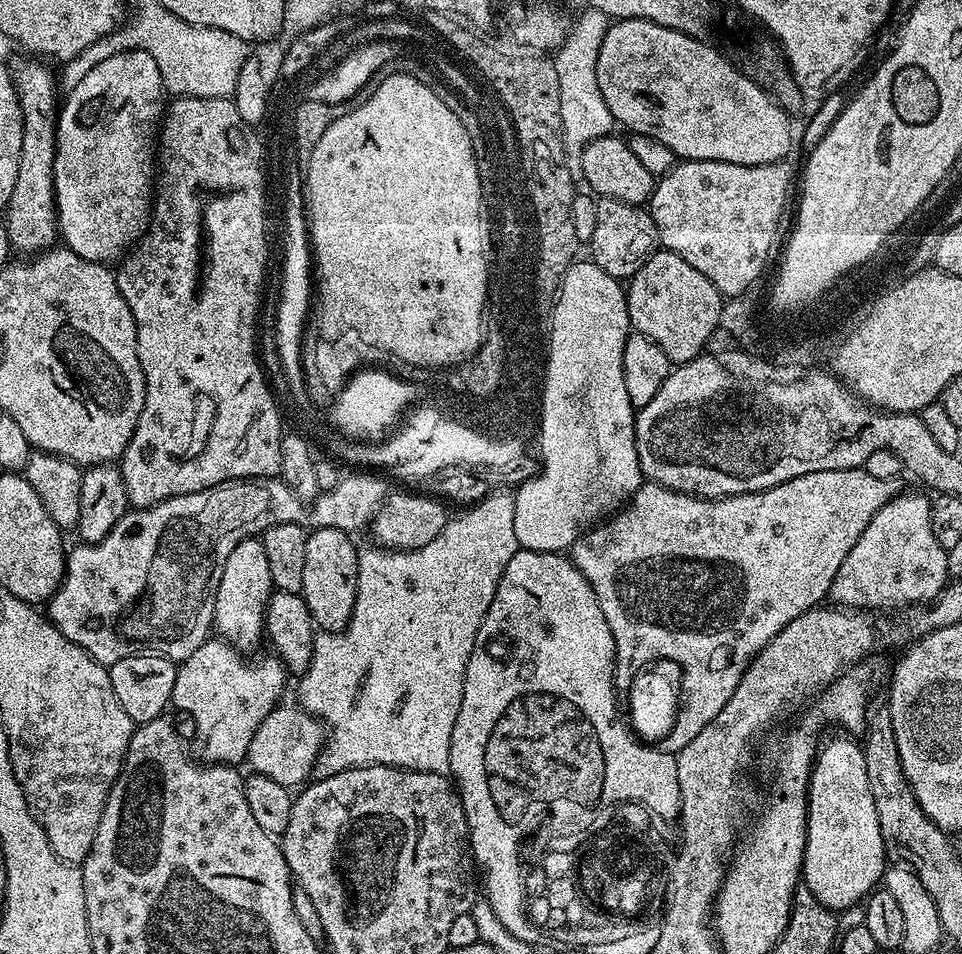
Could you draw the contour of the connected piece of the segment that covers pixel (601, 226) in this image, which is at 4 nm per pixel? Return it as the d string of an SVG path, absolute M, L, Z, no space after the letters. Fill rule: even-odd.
M606 196L596 200L596 209L598 214L590 241L590 259L616 280L627 281L660 248L658 226L654 226L654 218L647 207L639 204L627 204Z

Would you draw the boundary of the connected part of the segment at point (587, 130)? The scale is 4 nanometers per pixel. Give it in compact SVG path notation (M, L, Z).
M585 7L583 11L577 20L574 20L568 36L553 57L558 75L559 116L562 118L566 166L574 178L580 176L582 150L594 138L609 135L616 124L597 80L598 50L601 49L602 38L605 37L610 18L597 8Z

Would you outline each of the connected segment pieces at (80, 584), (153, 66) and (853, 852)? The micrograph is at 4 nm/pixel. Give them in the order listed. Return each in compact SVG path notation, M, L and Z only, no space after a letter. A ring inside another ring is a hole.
M352 470L348 473L341 475L340 481L332 490L320 491L316 499L309 504L297 498L294 490L290 490L290 486L286 486L286 482L281 480L279 476L253 476L247 480L227 480L221 484L215 484L213 488L203 488L201 492L172 496L168 500L151 504L148 508L132 508L125 512L124 515L118 517L112 529L96 544L80 542L77 543L78 546L73 552L71 549L67 553L64 575L55 592L52 593L47 601L46 615L51 620L52 625L67 640L74 642L82 650L86 650L86 654L90 654L99 664L105 666L110 666L122 658L133 656L139 652L157 652L158 655L168 656L171 660L177 662L185 660L190 654L194 654L194 650L198 650L198 646L202 646L204 641L209 639L210 633L213 631L214 598L218 594L218 582L222 578L222 566L226 566L226 558L230 558L230 550L234 550L234 546L238 546L238 542L259 537L275 524L299 524L305 530L333 528L349 534L356 534L359 528L364 527L365 529L371 523L372 517L376 515L377 510L384 503L385 496L389 495L390 488L387 488L376 477L379 475L373 474L371 471Z
M131 48L98 62L98 66L94 66L94 70L90 70L90 74L86 74L86 78L82 78L82 82L78 82L78 86L67 89L65 96L68 97L65 100L63 97L56 117L56 153L54 154L54 174L52 175L54 194L56 195L58 236L74 254L78 254L90 262L107 265L112 262L108 260L117 259L116 261L119 261L143 236L144 230L148 226L154 199L154 153L158 148L158 129L161 127L162 113L166 108L162 74L158 70L158 62L154 62L154 58L150 58L150 54L146 54L141 48Z
M840 734L837 740L821 747L812 764L812 777L808 779L808 821L806 822L806 850L802 884L827 908L841 910L851 904L859 905L881 883L886 871L884 851L886 845L879 829L878 813L874 797L866 776L866 758L864 749L855 739Z

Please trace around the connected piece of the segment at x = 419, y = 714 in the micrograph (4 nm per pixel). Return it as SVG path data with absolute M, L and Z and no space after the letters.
M504 492L489 494L479 503L464 510L460 517L455 517L454 526L446 527L438 538L426 542L421 548L407 550L389 550L383 546L371 546L363 549L358 558L358 594L354 602L354 614L347 628L337 634L323 630L316 632L312 643L310 666L299 677L300 685L296 692L300 695L299 707L315 716L324 725L326 739L320 749L314 772L317 777L333 776L347 768L363 768L365 764L385 764L391 768L409 768L412 772L433 772L439 776L450 773L450 738L454 734L454 722L458 718L458 710L462 706L462 690L466 678L466 666L470 654L474 650L474 638L478 634L478 626L482 626L482 618L486 610L490 610L490 602L496 593L498 582L502 578L502 570L510 558L518 550L514 538L514 499Z

